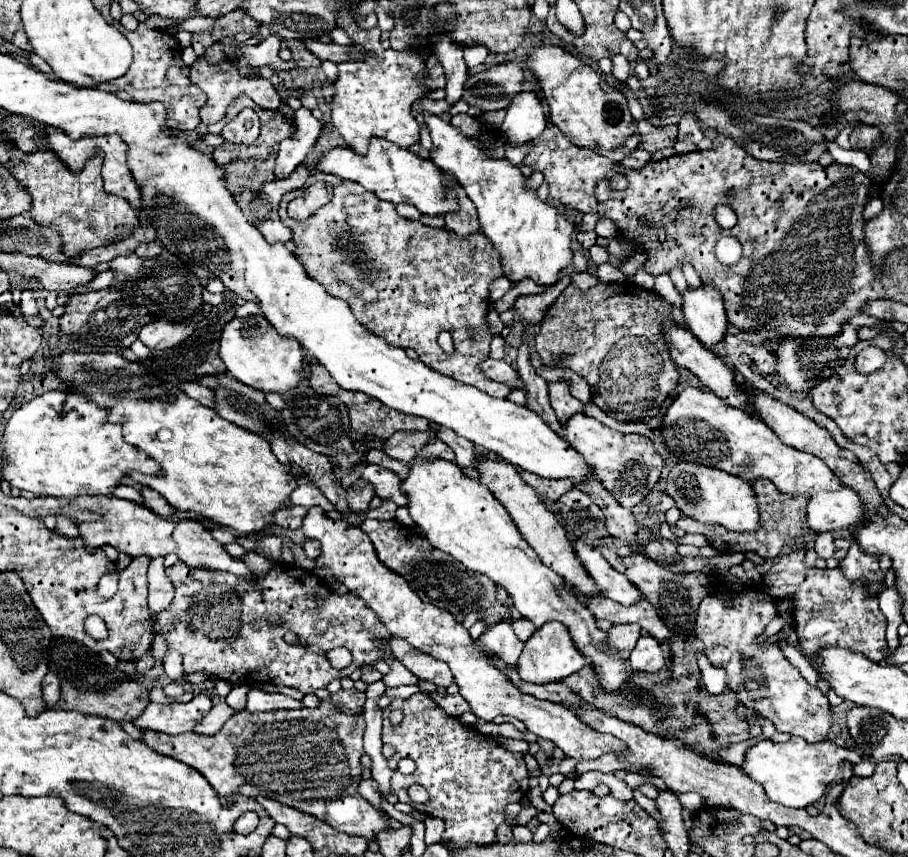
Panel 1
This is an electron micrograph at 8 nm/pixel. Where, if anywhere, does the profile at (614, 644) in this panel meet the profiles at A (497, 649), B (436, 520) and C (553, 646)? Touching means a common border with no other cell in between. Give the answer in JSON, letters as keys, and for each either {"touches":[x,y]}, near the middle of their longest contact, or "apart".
{"A":"apart","B":{"touches":[611,651]},"C":"apart"}

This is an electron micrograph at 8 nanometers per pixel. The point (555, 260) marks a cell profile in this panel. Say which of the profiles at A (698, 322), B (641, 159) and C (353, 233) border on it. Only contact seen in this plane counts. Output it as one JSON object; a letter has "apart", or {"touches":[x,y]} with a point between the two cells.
{"A":"apart","B":"apart","C":{"touches":[495,250]}}

